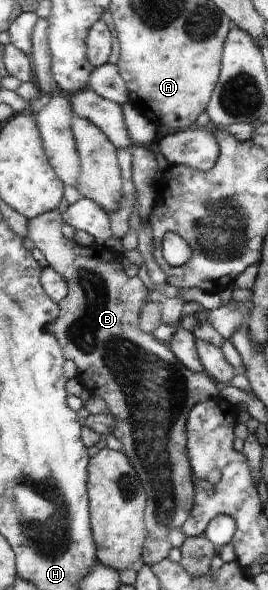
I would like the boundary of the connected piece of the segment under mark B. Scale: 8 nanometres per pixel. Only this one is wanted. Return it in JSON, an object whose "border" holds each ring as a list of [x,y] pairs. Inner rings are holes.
{"border":[[[58,209],[30,219],[27,225],[29,231],[26,237],[33,241],[45,264],[55,269],[67,286],[67,295],[58,303],[59,317],[52,323],[50,330],[63,347],[63,355],[77,365],[78,378],[82,385],[107,403],[117,425],[113,435],[123,444],[125,457],[139,470],[142,484],[146,486],[147,539],[144,563],[152,566],[168,558],[172,548],[168,540],[169,531],[182,527],[195,509],[194,471],[187,453],[187,417],[195,405],[219,395],[220,384],[207,372],[195,373],[194,370],[187,369],[163,341],[157,340],[151,333],[143,333],[141,325],[137,325],[141,305],[147,297],[147,289],[139,275],[129,279],[123,273],[121,257],[124,255],[121,250],[117,250],[112,244],[99,242],[89,247],[81,247],[74,239],[65,239],[61,227],[63,219]]]}

